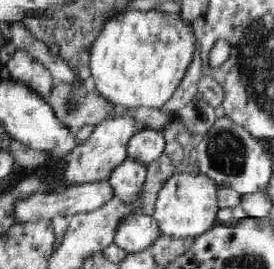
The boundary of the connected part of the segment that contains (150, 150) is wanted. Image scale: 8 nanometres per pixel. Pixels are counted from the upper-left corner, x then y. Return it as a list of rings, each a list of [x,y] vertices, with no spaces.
[[[146,128],[138,130],[130,139],[128,157],[146,166],[156,161],[165,149],[166,138],[160,130]]]

